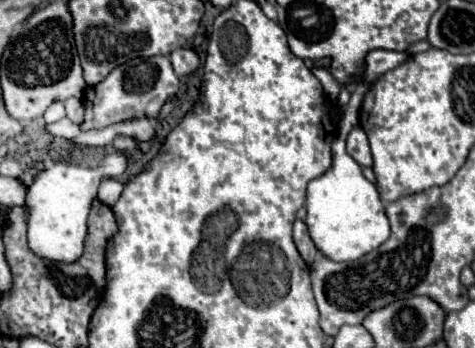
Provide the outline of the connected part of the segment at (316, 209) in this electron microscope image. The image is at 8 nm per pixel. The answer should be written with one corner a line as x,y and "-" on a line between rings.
366,81
357,83
349,103
344,108
338,134
331,145
333,151
331,169
307,185
305,223
309,227
309,235
315,247
333,261
355,261
377,249
391,235
385,205
381,203
375,185
365,179
361,167
357,165
357,161
353,161
353,157
349,157
346,150
347,135
359,123
359,110
369,85

